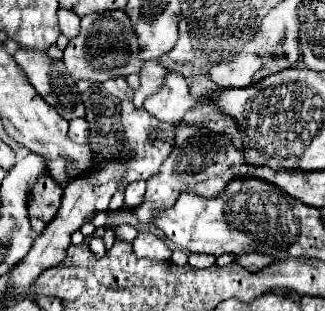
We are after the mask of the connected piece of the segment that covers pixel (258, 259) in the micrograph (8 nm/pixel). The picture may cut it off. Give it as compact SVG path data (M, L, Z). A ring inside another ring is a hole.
M254 252L254 254L246 254L246 256L238 256L236 262L240 262L246 270L262 270L268 264L272 264L274 258L272 256L262 256L262 254Z

